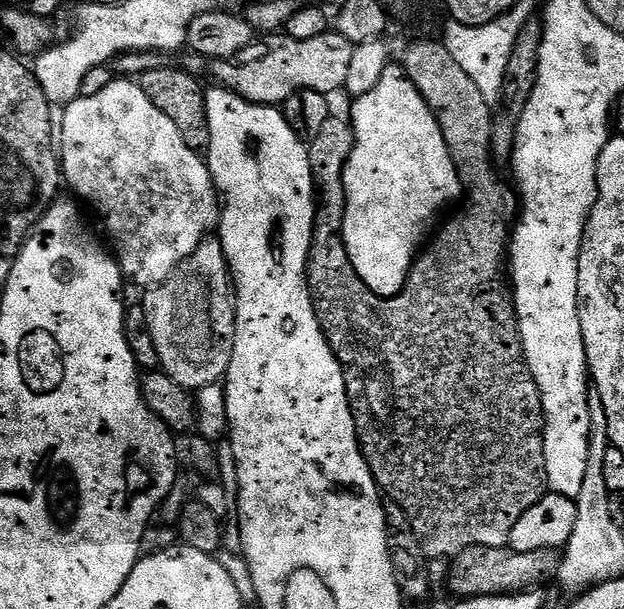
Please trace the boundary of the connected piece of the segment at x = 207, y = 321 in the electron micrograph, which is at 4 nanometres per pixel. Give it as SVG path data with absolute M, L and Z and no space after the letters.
M207 239L168 279L154 285L143 302L147 327L155 341L160 372L166 373L179 387L190 391L205 389L224 378L233 354L235 290L229 264L220 240Z

